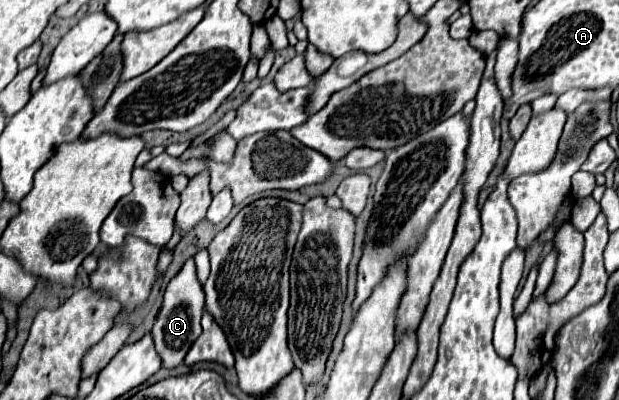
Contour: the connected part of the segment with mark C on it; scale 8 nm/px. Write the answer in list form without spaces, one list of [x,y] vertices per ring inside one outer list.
[[[190,258],[182,266],[182,270],[170,280],[170,284],[164,292],[162,308],[156,316],[154,326],[152,326],[152,338],[156,342],[156,352],[160,354],[160,360],[162,360],[164,368],[176,368],[178,364],[184,362],[184,356],[190,350],[192,342],[200,336],[202,310],[204,310],[204,292],[202,292],[198,280],[196,280],[194,260]]]

